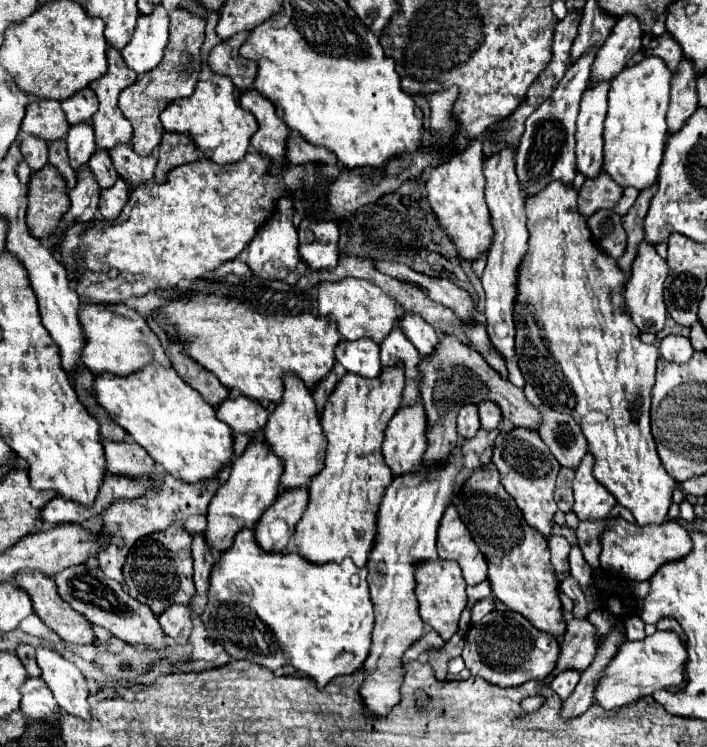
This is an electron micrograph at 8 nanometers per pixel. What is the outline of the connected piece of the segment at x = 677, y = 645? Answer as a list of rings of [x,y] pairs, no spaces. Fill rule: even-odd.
[[[666,630],[656,632],[654,636],[646,636],[640,642],[626,640],[624,646],[616,652],[616,656],[610,660],[610,664],[604,670],[604,678],[596,682],[594,688],[594,702],[602,706],[604,710],[620,708],[636,698],[648,696],[654,690],[666,688],[666,686],[680,686],[684,682],[684,664],[686,664],[686,646],[680,642],[680,638]]]

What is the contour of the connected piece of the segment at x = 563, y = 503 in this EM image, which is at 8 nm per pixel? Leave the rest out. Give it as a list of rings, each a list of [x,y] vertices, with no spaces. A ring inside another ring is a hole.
[[[562,468],[558,472],[558,482],[556,482],[556,490],[554,490],[554,498],[556,498],[556,504],[562,512],[570,512],[572,510],[572,476],[574,476],[574,470],[570,468]]]

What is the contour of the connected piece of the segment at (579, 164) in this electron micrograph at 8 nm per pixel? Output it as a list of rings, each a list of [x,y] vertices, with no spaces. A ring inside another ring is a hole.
[[[608,82],[590,86],[580,104],[576,120],[576,170],[584,178],[596,178],[602,172],[602,130],[608,106]]]

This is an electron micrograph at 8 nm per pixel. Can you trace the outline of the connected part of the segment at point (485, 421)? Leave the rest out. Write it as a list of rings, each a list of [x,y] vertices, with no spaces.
[[[480,402],[478,404],[478,414],[480,414],[480,424],[484,430],[496,430],[502,422],[500,408],[492,402]]]

